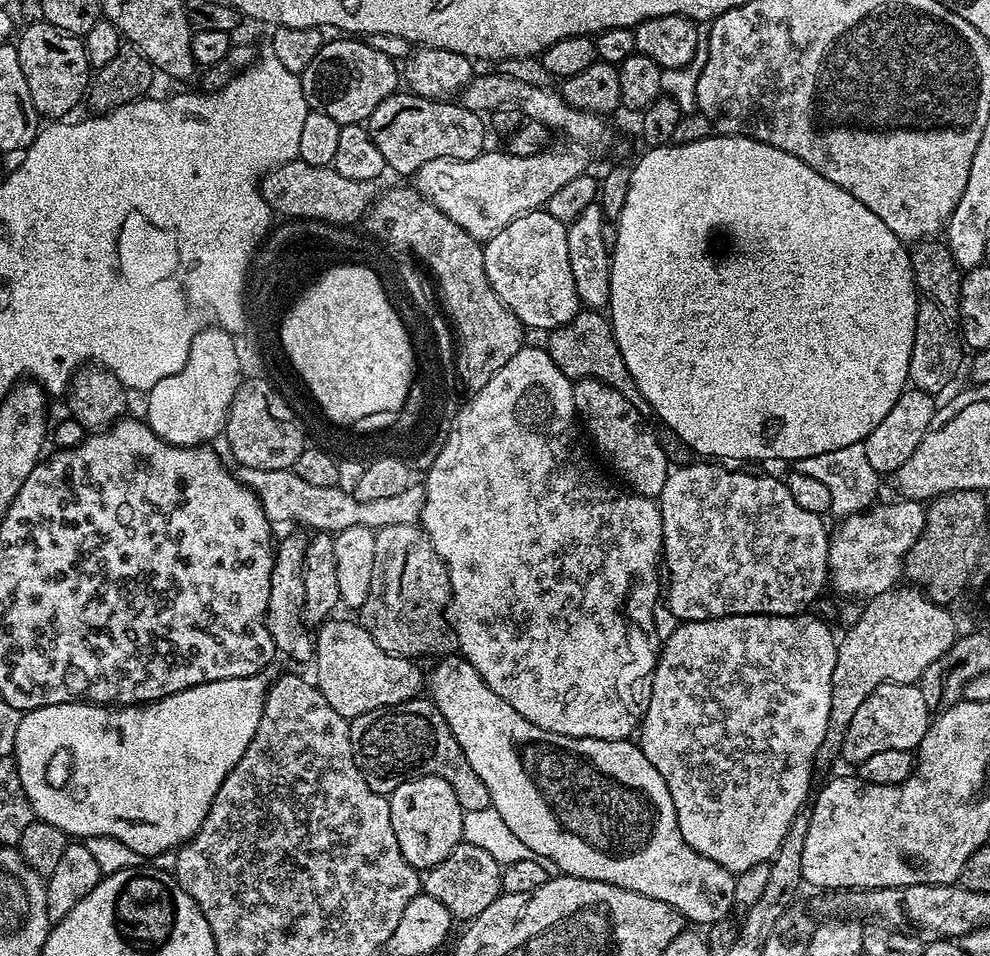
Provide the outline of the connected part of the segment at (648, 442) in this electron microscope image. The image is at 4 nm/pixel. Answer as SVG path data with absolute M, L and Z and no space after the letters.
M593 376L575 381L572 393L576 415L583 431L584 428L588 431L589 438L596 443L596 448L604 455L605 462L621 476L619 479L639 496L659 497L662 486L666 486L670 463L668 464L668 456L664 453L659 438L644 421L641 409L631 404L622 394L618 394L614 386L595 380Z

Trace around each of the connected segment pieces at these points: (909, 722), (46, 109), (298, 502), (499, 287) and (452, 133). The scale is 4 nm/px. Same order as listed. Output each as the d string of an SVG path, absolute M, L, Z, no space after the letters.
M919 683L915 684L883 684L874 689L868 695L866 702L858 706L854 713L854 718L850 718L850 724L846 726L842 746L840 747L840 756L848 759L852 766L859 766L866 758L878 754L881 750L906 750L912 752L919 748L922 738L926 734L930 723L928 716L928 700L924 697L924 692L920 689Z
M47 22L32 24L24 33L19 33L15 41L18 50L18 62L22 62L22 74L26 74L26 86L30 86L30 98L34 102L36 111L44 118L64 118L67 112L72 112L76 108L79 100L85 99L90 87L90 65L86 58L86 50L81 37L58 30L58 26Z
M241 467L238 475L258 498L266 518L274 526L304 526L306 524L316 532L333 534L348 529L350 526L366 526L370 529L398 526L399 524L416 524L420 519L420 511L424 505L424 490L419 483L412 482L402 494L394 494L390 498L377 498L374 502L359 500L351 492L343 492L340 488L330 486L310 486L310 482L302 482L294 470L254 470Z
M547 210L527 212L510 226L498 230L483 245L484 261L486 262L486 278L490 278L490 286L494 286L494 294L520 319L525 329L544 328L551 330L570 322L582 305L578 298L578 290L574 290L574 274L570 274L570 253L566 246L566 225L558 222Z
M397 90L392 93L391 96L387 96L382 102L378 102L378 106L374 110L374 114L370 114L370 118L366 122L366 127L370 138L374 138L374 146L378 146L379 152L382 153L385 165L389 169L392 168L400 176L411 177L415 174L419 168L422 167L426 162L434 162L434 158L454 158L455 160L469 160L475 156L480 155L481 152L485 151L486 144L484 144L484 124L486 128L486 120L481 113L472 112L470 109L464 108L460 102L449 102L448 100L431 100L430 98L422 98L421 96L415 96L414 93L407 90Z

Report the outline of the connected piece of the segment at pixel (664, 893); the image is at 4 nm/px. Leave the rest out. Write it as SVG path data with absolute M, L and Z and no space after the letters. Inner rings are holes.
M453 654L437 659L433 664L436 665L433 666L432 673L429 671L426 676L426 688L427 691L432 691L430 693L432 703L440 711L442 718L446 718L458 746L462 746L462 754L466 754L466 762L470 762L470 766L474 766L474 774L478 774L478 778L482 778L482 782L486 782L486 790L490 790L492 799L491 808L502 816L506 826L518 836L520 842L524 842L534 852L536 857L545 856L550 859L563 875L606 882L619 888L634 890L638 894L646 894L646 898L666 902L671 908L681 912L685 921L691 923L693 920L696 924L716 924L728 911L733 911L736 903L734 898L735 875L731 871L728 873L724 869L727 867L721 861L711 860L698 854L682 838L682 834L678 830L674 798L670 798L670 790L666 786L662 774L658 774L658 770L654 770L654 766L650 766L650 758L646 758L639 743L633 742L631 739L574 738L566 734L554 734L550 730L542 730L542 726L534 726L530 722L526 722L526 718L522 718L522 714L518 714L514 710L514 706L510 706L510 702L502 702L502 698L498 698L498 694L494 694L494 690L490 690L490 686L486 686L486 682L482 682L478 670L474 670L474 666L470 666L470 662L463 656Z

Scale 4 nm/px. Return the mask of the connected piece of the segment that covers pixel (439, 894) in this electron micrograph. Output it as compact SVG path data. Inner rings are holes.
M460 843L438 862L438 866L427 869L422 876L423 895L442 902L446 910L450 910L453 921L471 922L475 920L490 902L494 902L502 895L500 887L502 866L491 854L486 853L479 846Z

